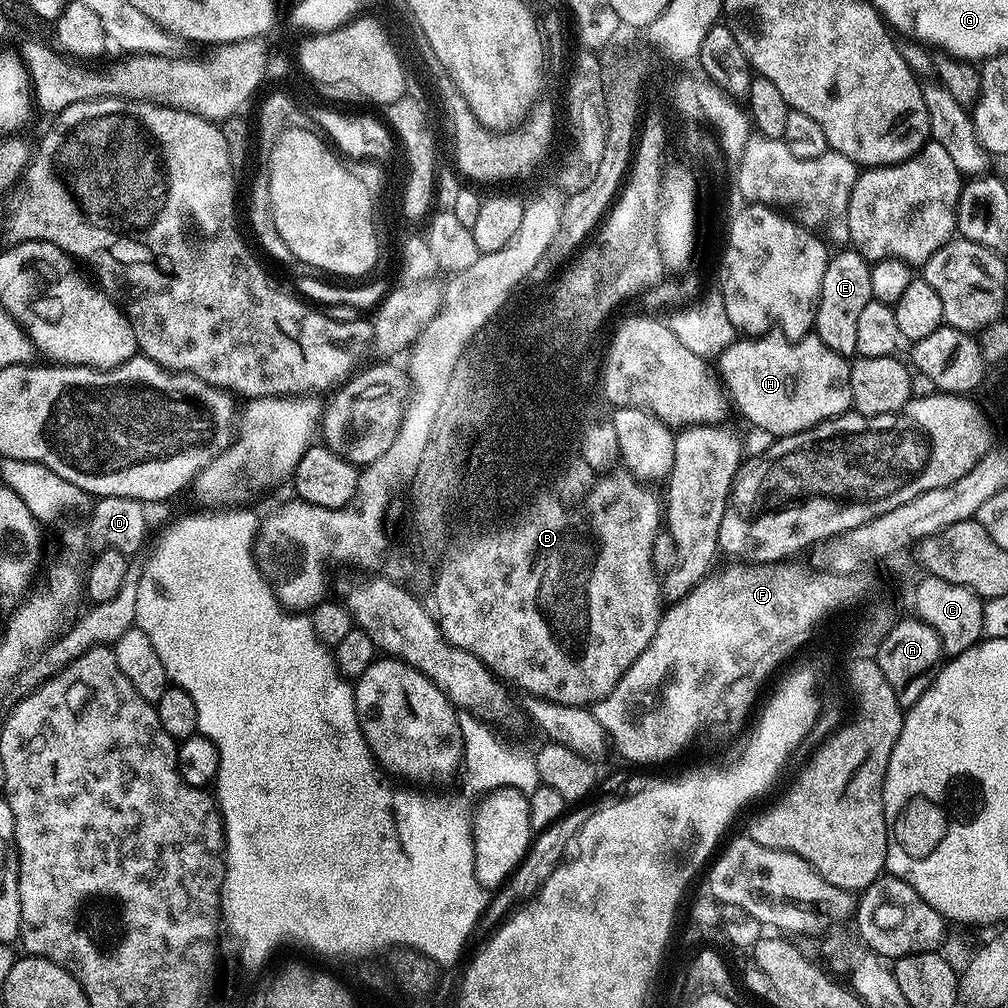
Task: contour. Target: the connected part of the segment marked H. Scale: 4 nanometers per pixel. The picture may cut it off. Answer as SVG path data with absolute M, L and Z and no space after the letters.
M765 334L755 338L740 338L718 358L718 374L731 401L756 428L779 438L805 432L824 420L832 420L852 408L850 390L851 363L839 356L826 342L809 334L800 340L788 340L783 334Z

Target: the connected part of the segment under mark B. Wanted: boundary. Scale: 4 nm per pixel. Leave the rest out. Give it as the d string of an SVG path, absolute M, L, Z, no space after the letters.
M604 474L597 482L597 492L592 492L575 506L553 503L549 512L536 512L525 520L517 522L513 528L504 528L501 532L488 532L480 536L469 548L461 547L436 573L435 587L430 596L436 599L435 615L438 617L440 632L451 642L453 648L461 648L474 654L505 685L513 689L521 688L528 696L538 696L542 700L558 702L567 708L594 706L602 698L606 698L618 686L622 674L630 670L630 666L650 646L654 634L658 630L658 622L662 615L662 597L660 595L661 577L652 561L652 547L656 533L662 528L662 500L651 492L631 474L614 476Z

